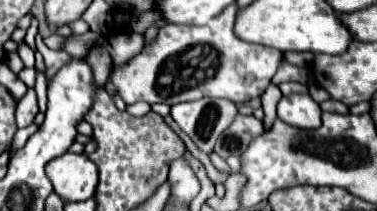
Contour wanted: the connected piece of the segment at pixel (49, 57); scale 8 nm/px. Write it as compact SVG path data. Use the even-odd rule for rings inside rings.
M38 33L35 37L36 47L42 57L44 57L44 65L46 65L46 83L52 81L52 77L58 73L58 69L62 65L68 65L70 63L70 55L66 51L50 51L44 43L42 43L42 36Z

